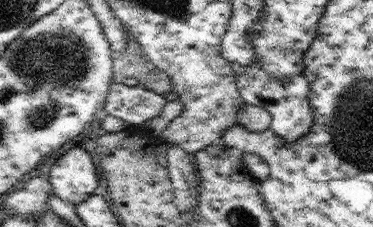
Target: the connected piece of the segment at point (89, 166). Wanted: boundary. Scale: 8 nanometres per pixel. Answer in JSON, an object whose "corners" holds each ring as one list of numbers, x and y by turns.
{"corners":[[72,148,51,166,50,186,54,195,73,205,90,198,98,186,96,159,93,152]]}

